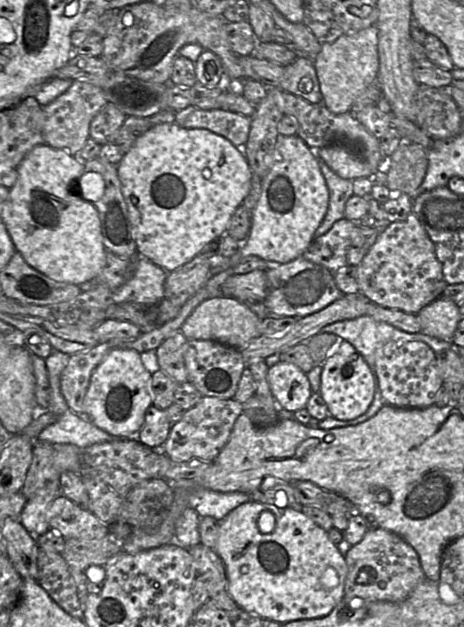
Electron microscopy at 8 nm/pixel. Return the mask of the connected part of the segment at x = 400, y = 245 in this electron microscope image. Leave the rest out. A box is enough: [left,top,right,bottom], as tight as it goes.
[357,212,448,314]

